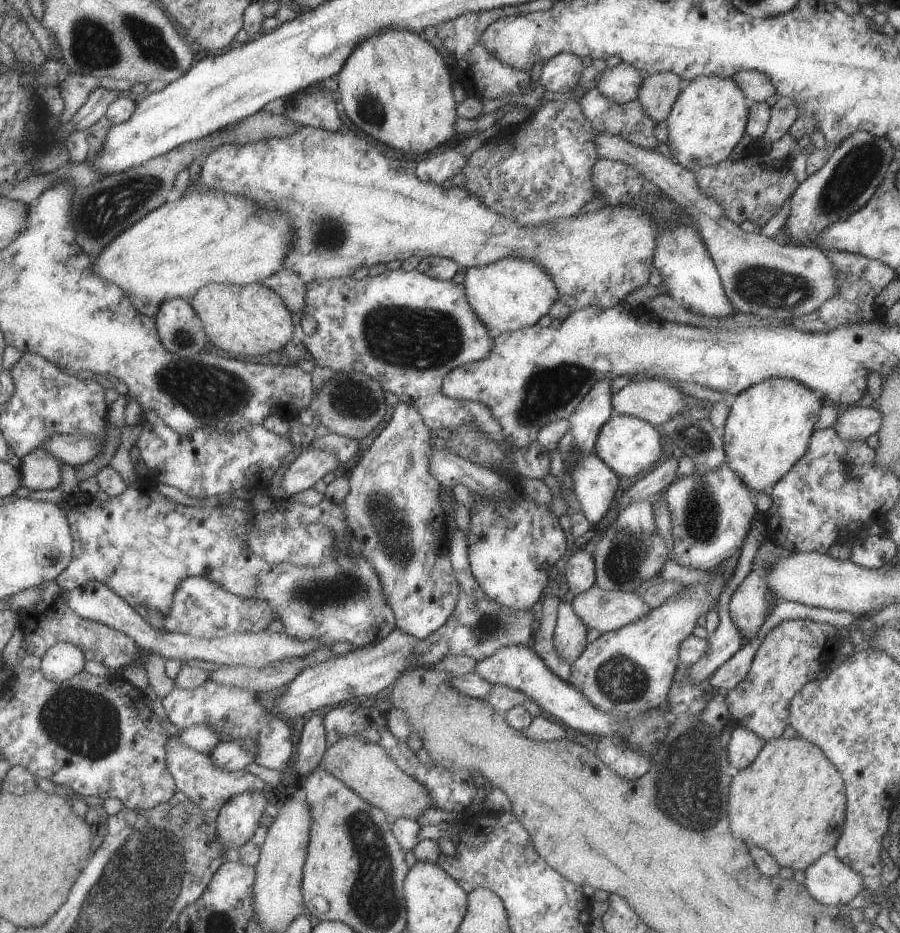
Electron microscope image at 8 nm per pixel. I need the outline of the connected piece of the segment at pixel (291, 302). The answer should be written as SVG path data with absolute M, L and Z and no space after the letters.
M281 267L270 277L264 278L259 284L274 290L291 313L298 311L304 305L306 286L297 274L285 267Z

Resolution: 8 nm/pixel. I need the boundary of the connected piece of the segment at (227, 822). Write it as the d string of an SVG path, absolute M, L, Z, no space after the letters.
M247 791L230 798L225 805L218 808L216 818L216 839L231 852L231 849L245 844L254 836L255 828L259 826L259 818L270 802L270 794L267 791Z

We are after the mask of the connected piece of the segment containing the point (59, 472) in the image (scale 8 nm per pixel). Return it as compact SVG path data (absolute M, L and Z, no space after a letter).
M45 448L34 450L32 453L25 455L18 461L23 475L22 486L31 489L31 491L59 489L61 482L63 482L63 463L57 455Z

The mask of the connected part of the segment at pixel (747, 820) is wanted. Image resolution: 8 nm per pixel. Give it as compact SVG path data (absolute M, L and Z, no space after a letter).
M801 737L767 741L746 769L738 770L732 778L727 800L727 814L731 834L741 838L747 846L767 850L780 867L805 870L821 855L831 853L841 836L846 813L844 782L835 766L831 766L823 751Z

